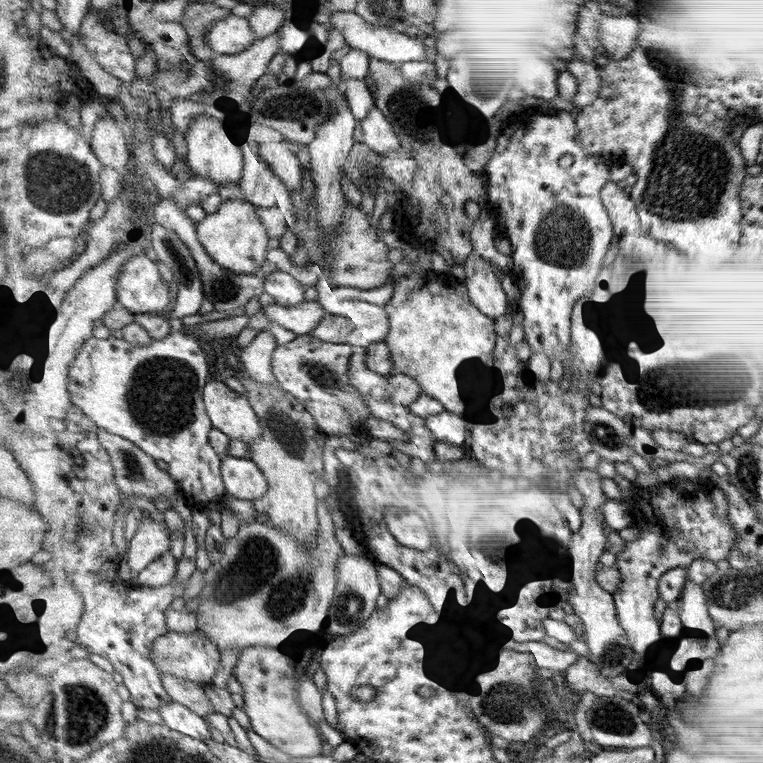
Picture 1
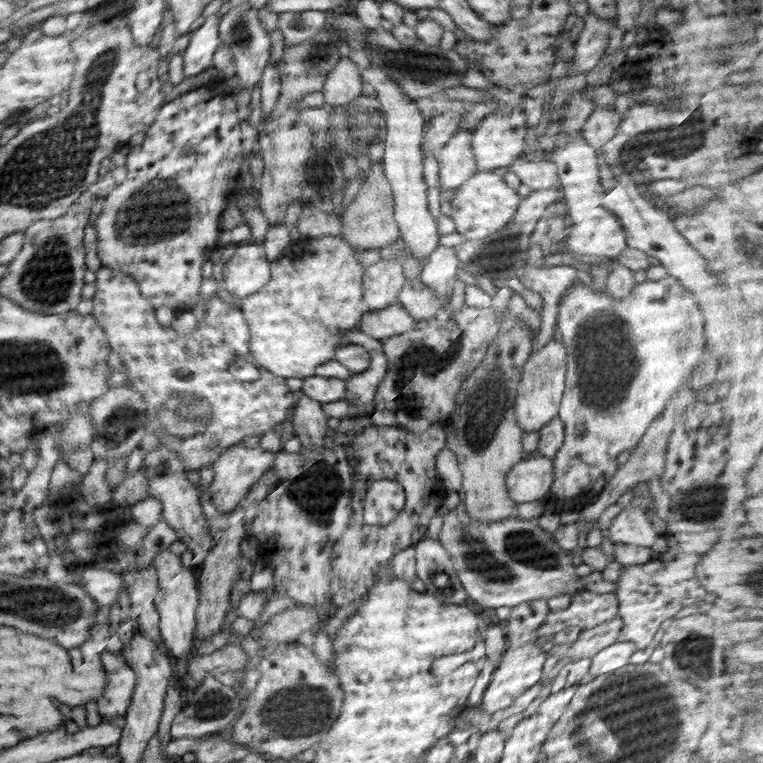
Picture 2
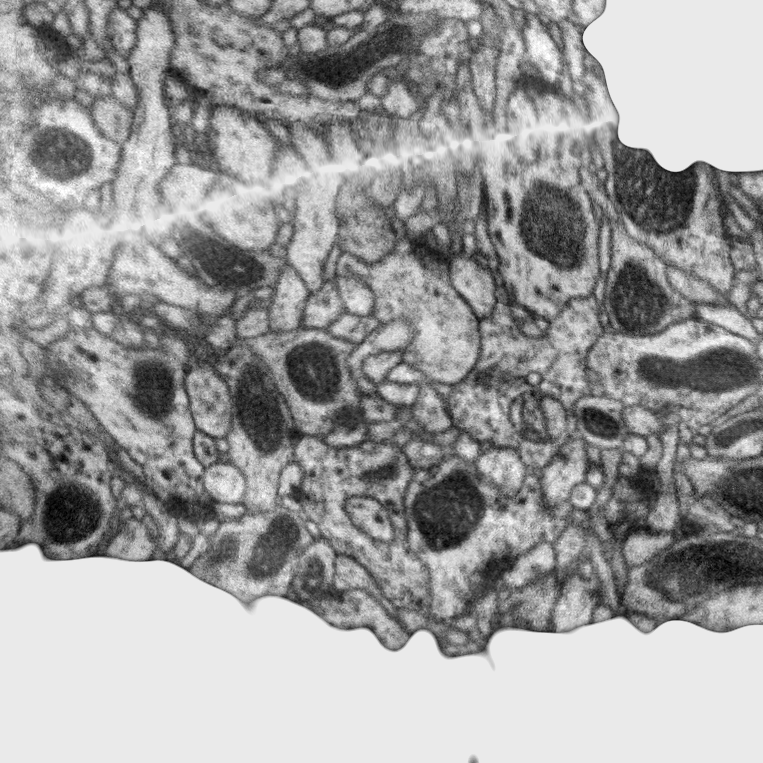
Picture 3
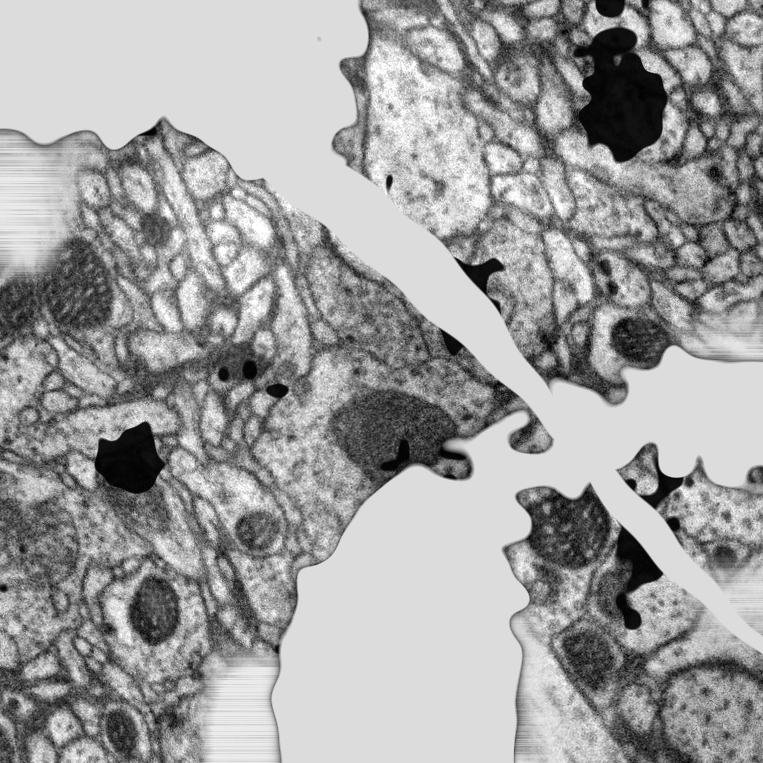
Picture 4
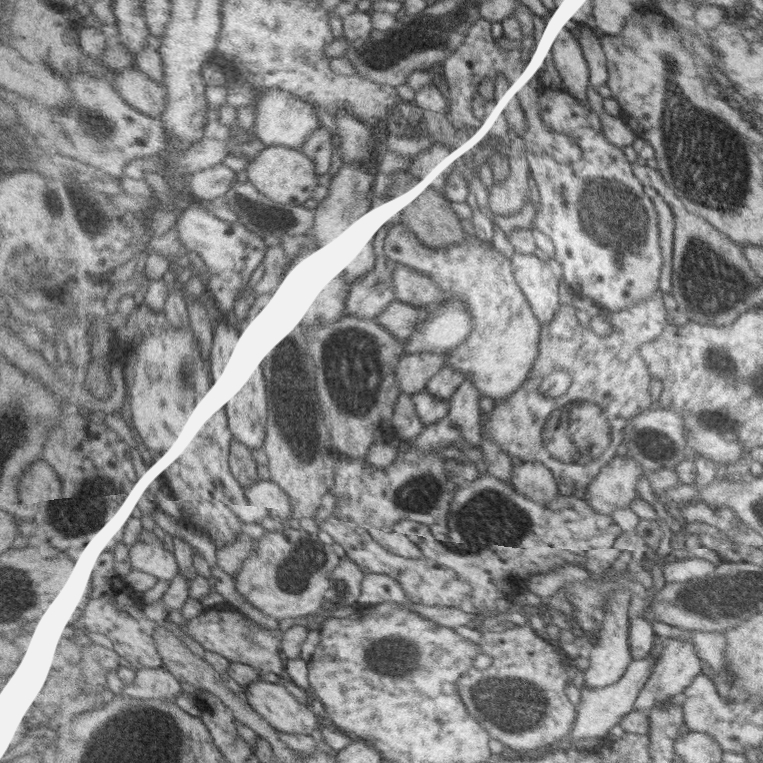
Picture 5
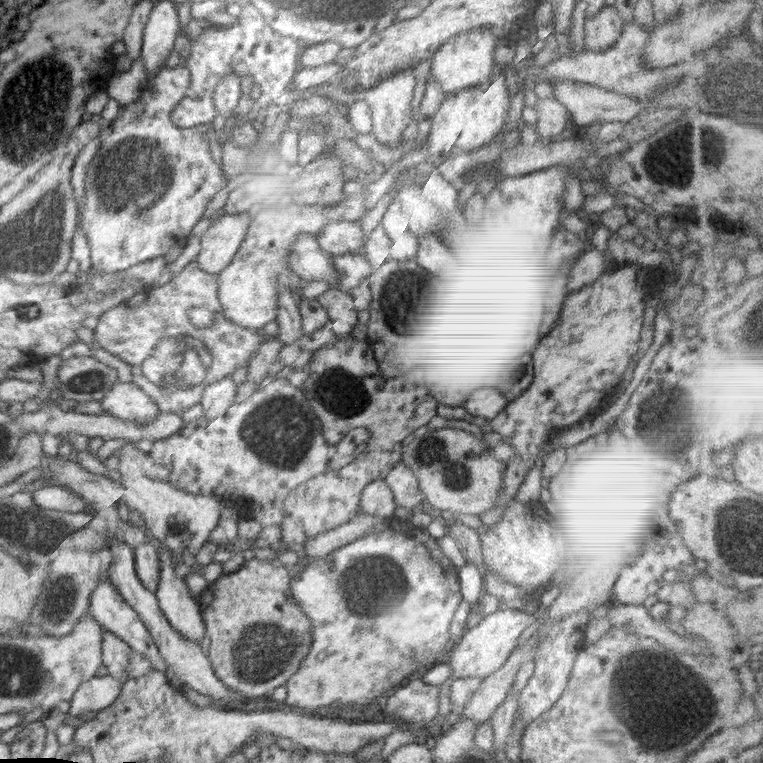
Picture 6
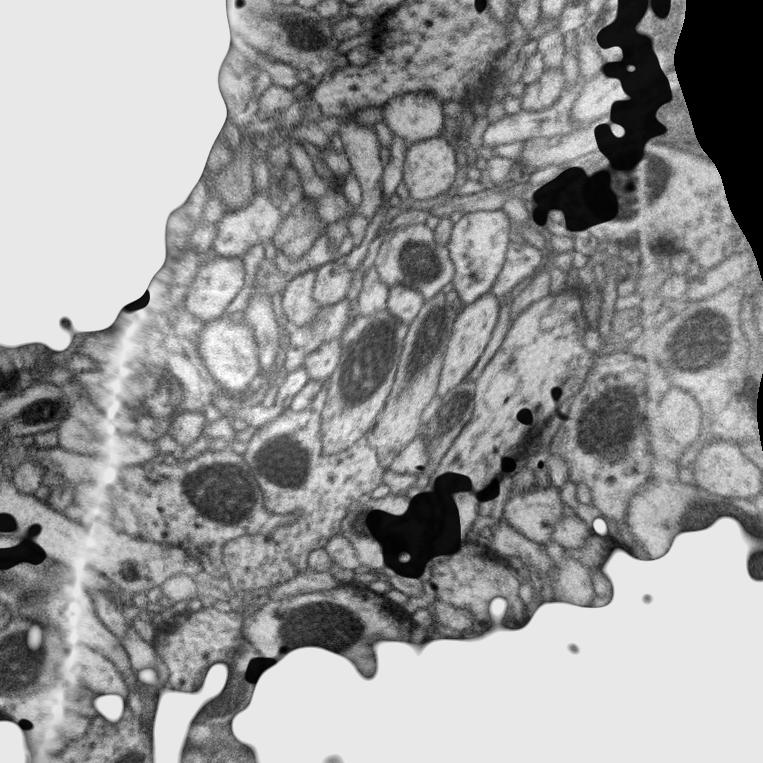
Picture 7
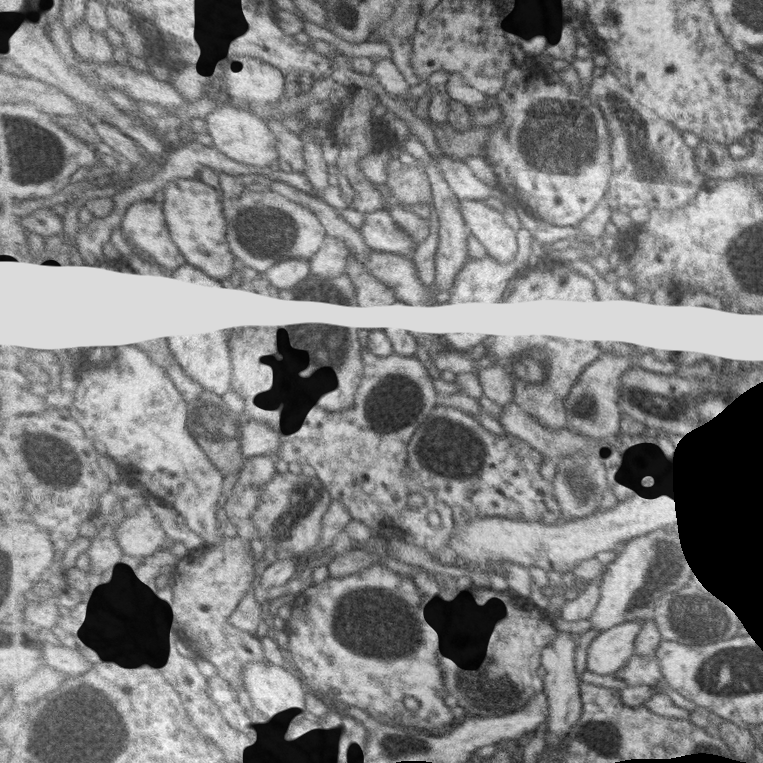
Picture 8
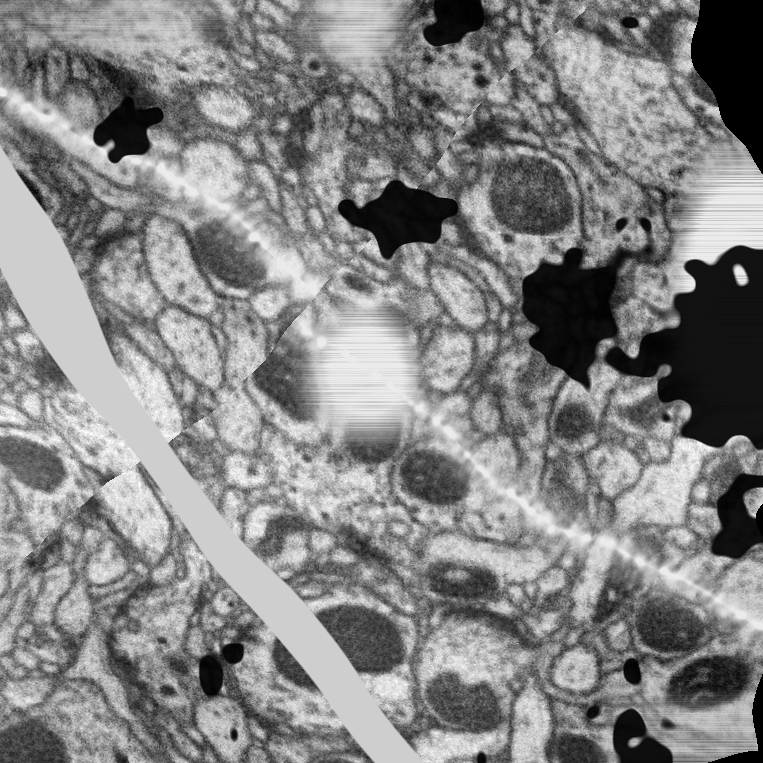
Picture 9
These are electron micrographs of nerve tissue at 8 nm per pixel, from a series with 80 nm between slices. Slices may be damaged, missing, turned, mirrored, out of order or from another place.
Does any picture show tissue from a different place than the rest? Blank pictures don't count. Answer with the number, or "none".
4

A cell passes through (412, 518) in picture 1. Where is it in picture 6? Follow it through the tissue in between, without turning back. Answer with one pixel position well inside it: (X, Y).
(250, 454)

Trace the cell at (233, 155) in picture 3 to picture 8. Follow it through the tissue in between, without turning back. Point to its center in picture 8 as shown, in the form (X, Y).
(254, 82)

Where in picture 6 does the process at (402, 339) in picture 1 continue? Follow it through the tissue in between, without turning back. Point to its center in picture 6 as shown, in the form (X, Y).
(248, 284)

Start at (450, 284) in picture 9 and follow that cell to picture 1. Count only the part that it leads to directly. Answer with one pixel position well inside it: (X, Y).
(486, 292)

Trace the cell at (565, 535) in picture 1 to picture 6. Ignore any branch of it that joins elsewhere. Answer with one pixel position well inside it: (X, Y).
(218, 400)

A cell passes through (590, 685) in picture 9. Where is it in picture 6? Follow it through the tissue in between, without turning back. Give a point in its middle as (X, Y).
(107, 605)

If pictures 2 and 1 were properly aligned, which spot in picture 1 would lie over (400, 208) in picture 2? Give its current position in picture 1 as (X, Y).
(336, 258)

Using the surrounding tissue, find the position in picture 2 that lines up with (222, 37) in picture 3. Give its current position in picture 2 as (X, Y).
(505, 44)

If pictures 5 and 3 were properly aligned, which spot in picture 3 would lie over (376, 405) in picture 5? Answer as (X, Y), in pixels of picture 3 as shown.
(341, 397)

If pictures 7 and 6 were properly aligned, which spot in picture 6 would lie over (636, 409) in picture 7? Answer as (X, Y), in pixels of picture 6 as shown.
(689, 402)

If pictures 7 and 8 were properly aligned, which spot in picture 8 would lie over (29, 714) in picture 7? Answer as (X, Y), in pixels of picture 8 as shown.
(688, 658)

